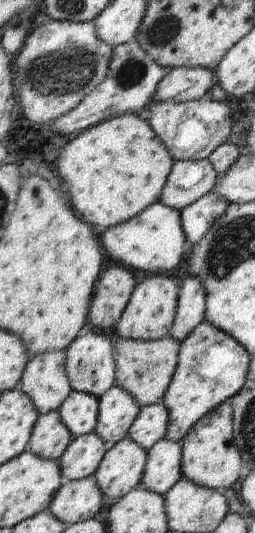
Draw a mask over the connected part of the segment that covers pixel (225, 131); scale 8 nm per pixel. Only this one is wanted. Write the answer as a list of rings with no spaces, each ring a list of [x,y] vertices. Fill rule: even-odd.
[[[209,97],[180,103],[168,100],[152,104],[150,109],[149,126],[162,140],[175,162],[208,159],[218,146],[227,143],[233,131],[232,110],[224,100],[212,100]]]

